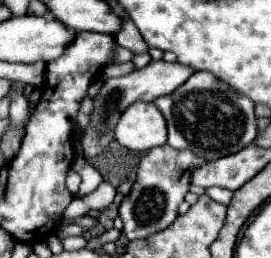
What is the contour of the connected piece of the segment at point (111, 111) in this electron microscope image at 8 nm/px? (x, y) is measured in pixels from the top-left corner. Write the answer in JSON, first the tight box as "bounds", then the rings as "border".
{"bounds":[83,61,195,159],"border":[[[151,61],[143,69],[135,69],[133,73],[117,79],[109,79],[103,83],[99,95],[95,97],[95,111],[93,111],[93,121],[83,133],[83,155],[85,159],[93,159],[99,155],[111,141],[113,141],[113,129],[121,117],[121,113],[133,103],[133,101],[153,101],[161,95],[173,93],[177,87],[181,87],[191,75],[195,73],[193,67],[181,65],[181,63],[167,63],[167,61]]]}

